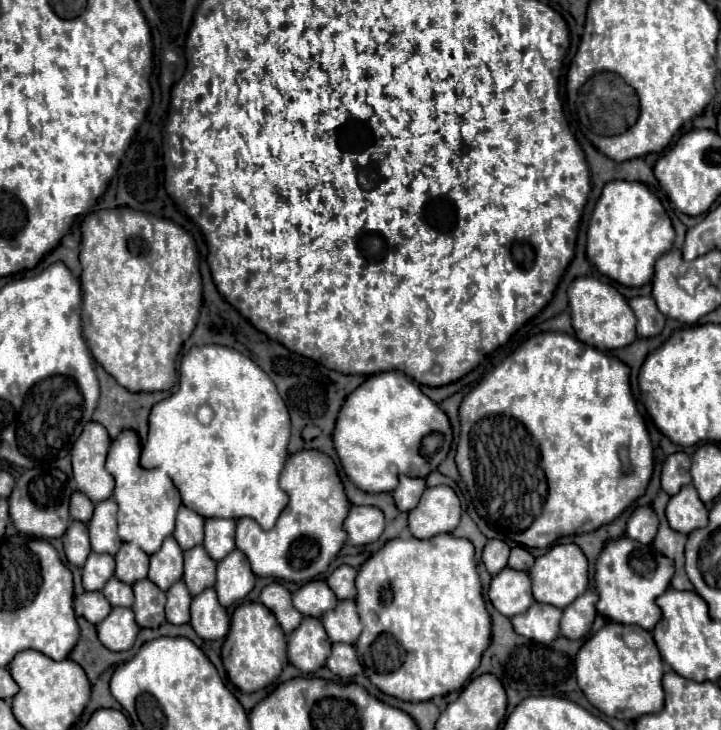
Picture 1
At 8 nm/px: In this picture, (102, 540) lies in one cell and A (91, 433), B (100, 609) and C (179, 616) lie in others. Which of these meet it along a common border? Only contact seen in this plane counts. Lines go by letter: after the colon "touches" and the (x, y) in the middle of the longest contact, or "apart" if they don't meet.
A: touches (103, 499)
B: apart
C: apart

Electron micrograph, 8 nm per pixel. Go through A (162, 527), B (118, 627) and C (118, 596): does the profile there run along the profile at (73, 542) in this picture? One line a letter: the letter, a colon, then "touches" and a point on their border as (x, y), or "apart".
A: apart
B: apart
C: apart

